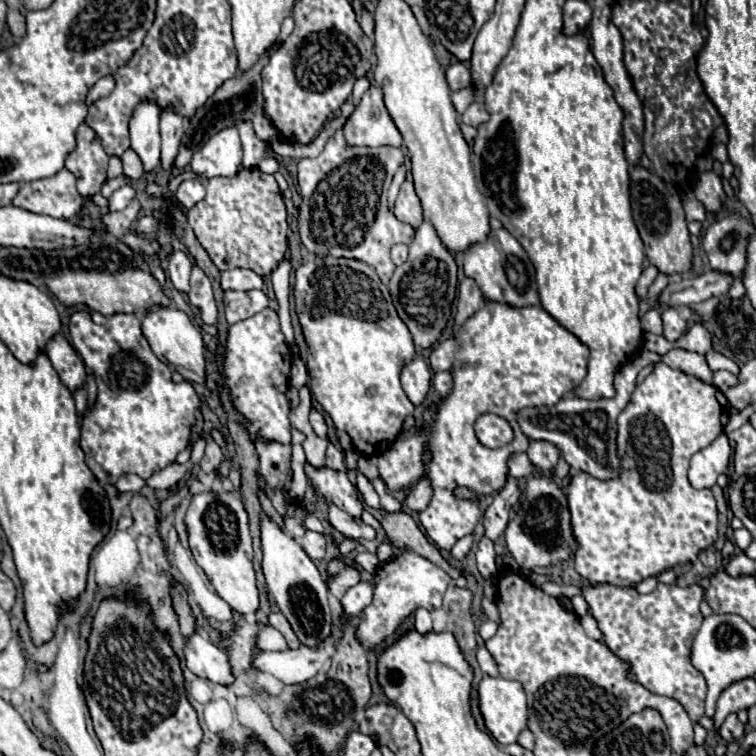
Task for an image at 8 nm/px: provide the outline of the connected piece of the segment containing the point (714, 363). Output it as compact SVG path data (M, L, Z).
M711 350L711 352L707 352L705 356L707 356L707 362L709 362L709 368L711 368L711 370L729 370L729 372L733 372L735 376L739 374L739 366L737 366L733 360L725 358L723 354Z

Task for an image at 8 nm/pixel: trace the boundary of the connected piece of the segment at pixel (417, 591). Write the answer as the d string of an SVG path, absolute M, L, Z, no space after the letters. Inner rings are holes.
M403 552L399 558L393 558L391 562L385 562L377 568L375 576L375 596L373 602L361 612L361 624L357 628L359 640L365 644L365 648L379 646L387 636L393 636L401 622L415 610L423 607L427 610L441 607L443 594L451 582L451 578L445 570L429 562L427 558L415 554L415 552Z

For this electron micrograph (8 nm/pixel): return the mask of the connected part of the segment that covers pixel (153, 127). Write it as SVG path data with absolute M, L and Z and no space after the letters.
M143 100L135 106L129 120L131 148L139 154L147 172L159 164L159 112L161 108L153 100Z

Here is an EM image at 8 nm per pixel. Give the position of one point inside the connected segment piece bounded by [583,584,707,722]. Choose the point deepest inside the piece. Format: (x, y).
(653, 634)

